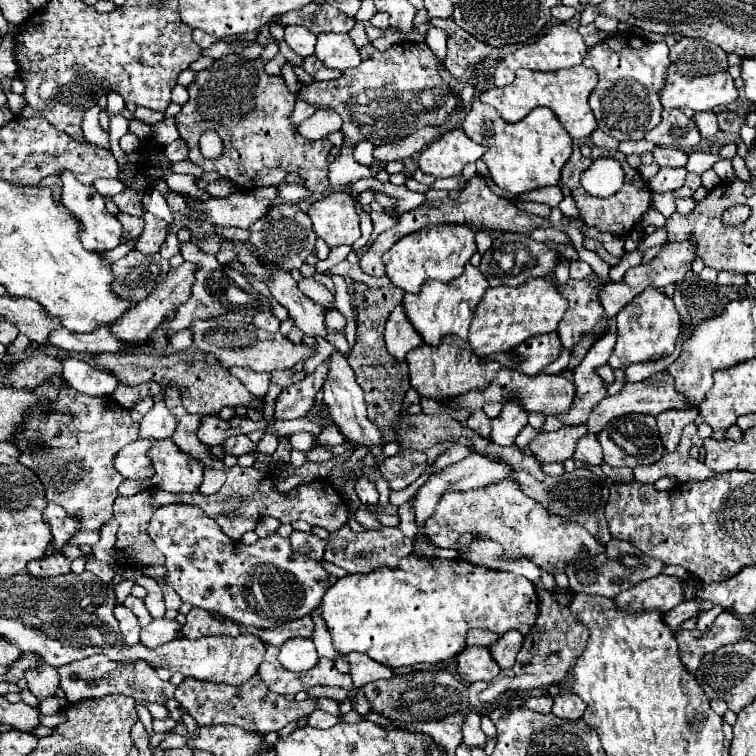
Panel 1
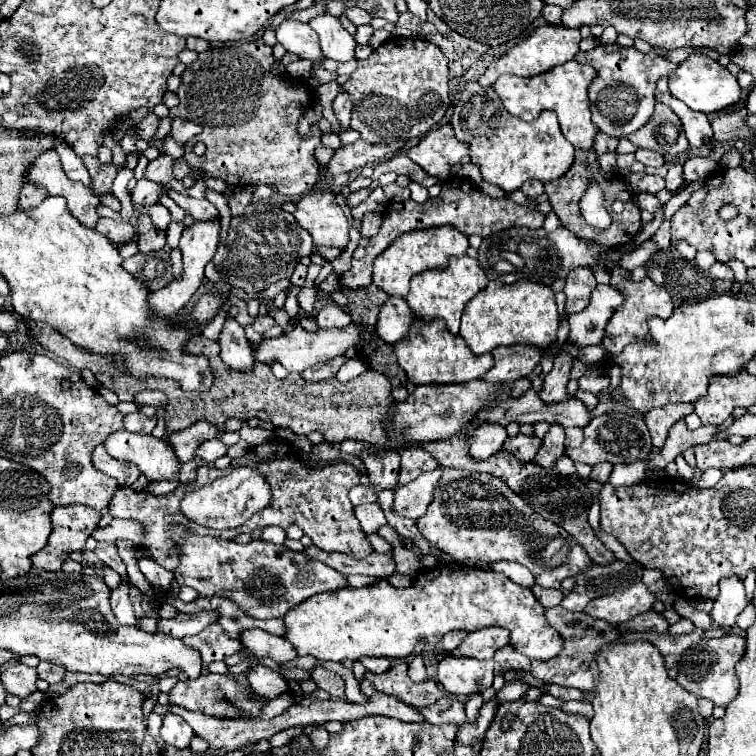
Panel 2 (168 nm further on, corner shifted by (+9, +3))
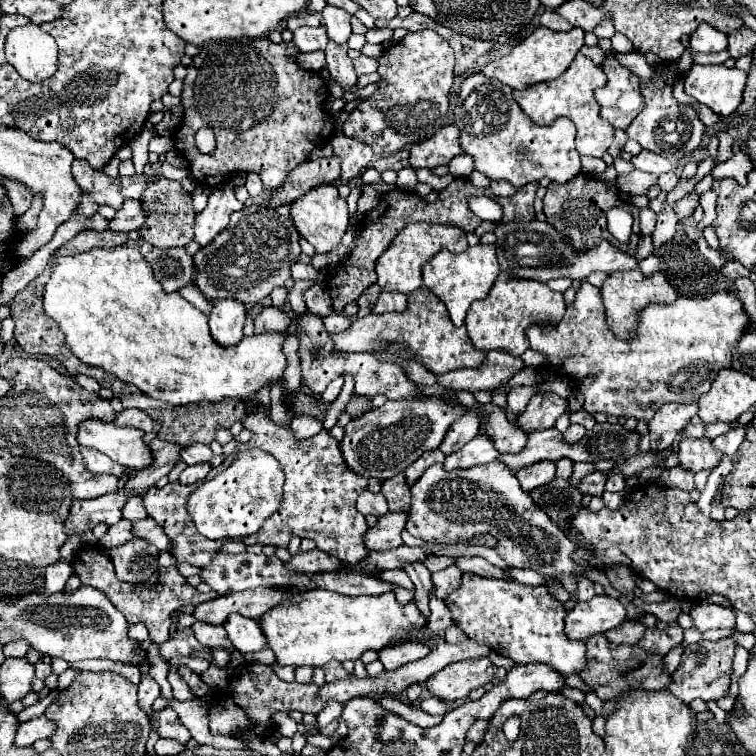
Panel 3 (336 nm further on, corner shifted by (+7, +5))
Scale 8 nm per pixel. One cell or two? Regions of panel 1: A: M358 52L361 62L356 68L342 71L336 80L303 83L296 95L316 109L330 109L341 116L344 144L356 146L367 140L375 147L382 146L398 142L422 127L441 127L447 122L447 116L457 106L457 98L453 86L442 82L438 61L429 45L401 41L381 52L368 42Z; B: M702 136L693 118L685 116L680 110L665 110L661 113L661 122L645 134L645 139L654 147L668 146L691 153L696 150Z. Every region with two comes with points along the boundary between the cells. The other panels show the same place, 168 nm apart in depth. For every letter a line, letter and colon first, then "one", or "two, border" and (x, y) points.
A: one
B: one

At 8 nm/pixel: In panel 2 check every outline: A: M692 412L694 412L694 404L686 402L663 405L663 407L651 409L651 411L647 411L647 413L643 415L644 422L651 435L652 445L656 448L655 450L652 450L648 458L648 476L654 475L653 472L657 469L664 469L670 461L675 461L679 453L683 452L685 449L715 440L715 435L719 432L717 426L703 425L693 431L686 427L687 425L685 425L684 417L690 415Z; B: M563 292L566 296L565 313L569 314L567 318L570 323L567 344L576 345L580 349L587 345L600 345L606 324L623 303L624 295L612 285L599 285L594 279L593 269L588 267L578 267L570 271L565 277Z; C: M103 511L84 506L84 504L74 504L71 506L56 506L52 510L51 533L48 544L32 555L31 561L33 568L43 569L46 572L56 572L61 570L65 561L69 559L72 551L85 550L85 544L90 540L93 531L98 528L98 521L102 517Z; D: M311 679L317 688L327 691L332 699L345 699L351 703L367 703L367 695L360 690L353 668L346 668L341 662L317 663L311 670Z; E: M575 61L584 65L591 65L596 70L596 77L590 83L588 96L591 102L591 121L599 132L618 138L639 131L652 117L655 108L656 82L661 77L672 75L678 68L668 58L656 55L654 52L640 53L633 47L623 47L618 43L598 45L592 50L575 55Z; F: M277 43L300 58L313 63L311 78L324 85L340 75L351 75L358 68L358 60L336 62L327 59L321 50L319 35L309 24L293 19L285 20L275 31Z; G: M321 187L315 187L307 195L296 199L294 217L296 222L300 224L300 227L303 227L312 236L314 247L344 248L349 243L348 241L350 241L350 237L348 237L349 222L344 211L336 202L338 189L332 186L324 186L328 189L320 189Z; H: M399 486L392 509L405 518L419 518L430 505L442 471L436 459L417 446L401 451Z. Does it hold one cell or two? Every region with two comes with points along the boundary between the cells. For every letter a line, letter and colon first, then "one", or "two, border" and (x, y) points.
A: two, border (683, 420), (679, 419), (668, 430), (663, 444), (656, 449)
B: two, border (598, 285), (591, 292), (585, 307), (582, 310), (569, 314)
C: one
D: two, border (323, 663), (343, 680), (344, 698)
E: one
F: two, border (325, 58), (322, 65), (338, 75)
G: one
H: two, border (438, 468), (427, 470), (399, 486)

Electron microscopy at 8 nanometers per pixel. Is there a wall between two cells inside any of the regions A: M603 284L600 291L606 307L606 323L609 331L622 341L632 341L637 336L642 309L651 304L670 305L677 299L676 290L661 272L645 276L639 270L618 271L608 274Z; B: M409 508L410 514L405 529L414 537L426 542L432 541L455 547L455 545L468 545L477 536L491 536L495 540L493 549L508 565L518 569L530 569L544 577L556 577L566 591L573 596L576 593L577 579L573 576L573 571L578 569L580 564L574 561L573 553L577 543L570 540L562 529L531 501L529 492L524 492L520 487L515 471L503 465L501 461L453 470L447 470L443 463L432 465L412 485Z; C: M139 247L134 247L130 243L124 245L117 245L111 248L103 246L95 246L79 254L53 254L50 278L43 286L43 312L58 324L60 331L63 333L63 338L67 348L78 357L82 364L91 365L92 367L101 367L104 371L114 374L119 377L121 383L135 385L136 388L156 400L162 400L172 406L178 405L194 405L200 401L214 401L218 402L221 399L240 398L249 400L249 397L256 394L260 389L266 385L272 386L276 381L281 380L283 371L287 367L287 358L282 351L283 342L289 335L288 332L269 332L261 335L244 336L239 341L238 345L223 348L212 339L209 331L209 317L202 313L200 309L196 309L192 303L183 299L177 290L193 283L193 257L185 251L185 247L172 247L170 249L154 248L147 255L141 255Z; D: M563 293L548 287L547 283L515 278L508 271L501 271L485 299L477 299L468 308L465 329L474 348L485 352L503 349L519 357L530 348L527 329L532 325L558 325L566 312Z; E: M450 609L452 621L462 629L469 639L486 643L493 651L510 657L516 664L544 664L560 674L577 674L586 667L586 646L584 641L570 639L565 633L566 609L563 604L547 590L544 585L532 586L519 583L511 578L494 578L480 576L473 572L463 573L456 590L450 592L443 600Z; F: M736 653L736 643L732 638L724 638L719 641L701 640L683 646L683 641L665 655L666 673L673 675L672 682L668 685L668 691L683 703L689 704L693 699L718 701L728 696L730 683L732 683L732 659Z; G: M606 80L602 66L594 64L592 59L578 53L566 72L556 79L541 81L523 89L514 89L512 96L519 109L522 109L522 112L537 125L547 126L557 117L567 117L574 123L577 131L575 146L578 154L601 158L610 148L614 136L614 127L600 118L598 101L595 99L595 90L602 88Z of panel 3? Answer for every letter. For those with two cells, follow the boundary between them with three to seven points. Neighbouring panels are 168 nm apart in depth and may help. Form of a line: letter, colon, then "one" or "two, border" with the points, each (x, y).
A: one
B: one
C: two, border (145, 256), (145, 260), (149, 264), (155, 280), (166, 291), (177, 291)
D: one
E: one
F: two, border (685, 647), (679, 661), (673, 674)
G: one

